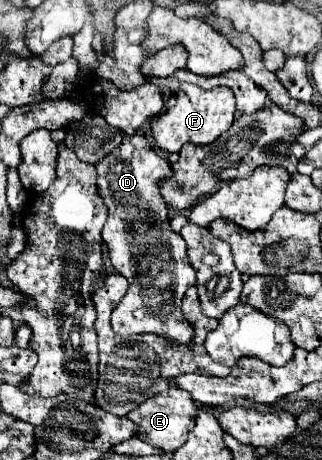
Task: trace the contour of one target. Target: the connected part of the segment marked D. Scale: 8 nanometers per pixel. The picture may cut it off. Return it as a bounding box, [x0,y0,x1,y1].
[97,134,195,344]

